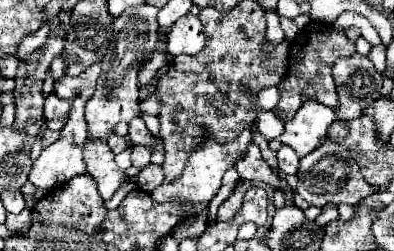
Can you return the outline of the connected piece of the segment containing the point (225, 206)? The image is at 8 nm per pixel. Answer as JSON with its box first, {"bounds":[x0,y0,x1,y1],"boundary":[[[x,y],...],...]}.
{"bounds":[218,181,275,221],"boundary":[[[240,181],[238,187],[234,189],[234,193],[218,207],[218,221],[230,221],[230,219],[240,211],[240,207],[242,207],[242,197],[244,197],[246,189],[252,186],[263,186],[263,189],[267,191],[267,194],[270,194],[269,196],[273,196],[275,193],[275,189],[261,181],[254,181],[251,183]]]}

